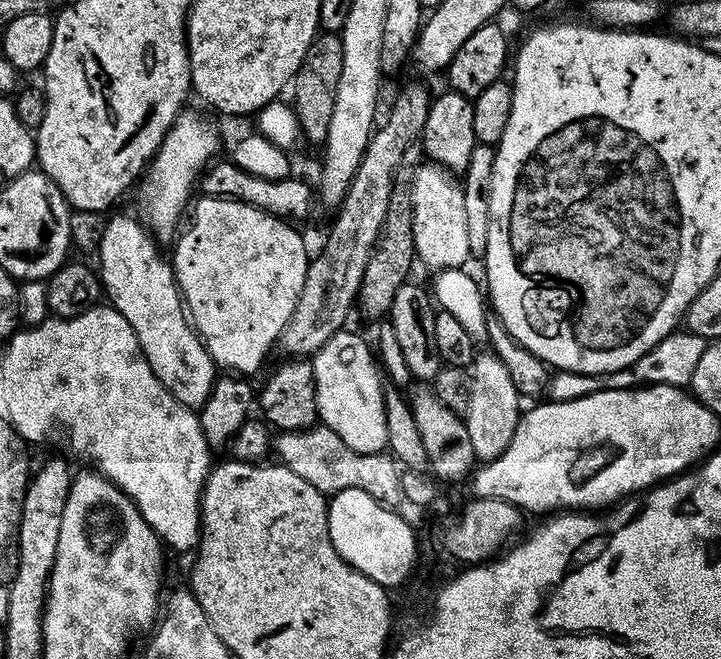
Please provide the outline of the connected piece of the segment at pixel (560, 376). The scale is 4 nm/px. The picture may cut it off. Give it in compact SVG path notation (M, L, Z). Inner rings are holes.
M677 330L666 338L662 338L662 342L658 342L650 351L642 354L642 358L638 358L630 367L617 372L607 372L604 376L595 376L594 374L557 371L548 381L547 399L566 402L589 396L595 392L603 392L605 388L631 388L650 384L669 384L675 388L684 388L692 383L694 369L702 358L705 343L698 334L687 330Z

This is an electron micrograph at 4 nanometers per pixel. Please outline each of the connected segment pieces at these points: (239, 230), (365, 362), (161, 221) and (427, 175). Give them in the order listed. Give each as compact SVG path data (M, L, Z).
M201 195L195 201L194 207L191 209L192 221L188 224L188 229L184 233L177 235L174 240L176 249L170 255L170 263L173 272L176 273L176 284L180 287L180 294L184 297L184 307L188 313L188 319L196 333L200 335L200 340L206 346L206 350L212 356L217 369L227 370L232 374L248 374L244 372L256 372L264 364L264 359L268 356L268 351L274 348L279 341L282 330L286 326L286 322L290 318L290 314L294 314L294 306L298 302L298 294L302 294L302 282L306 282L306 270L310 259L310 251L304 245L304 240L295 232L293 225L287 219L279 216L272 216L269 212L258 210L249 204L243 204L237 200L223 200L217 196Z
M341 330L311 357L313 378L316 379L317 410L323 427L334 430L350 450L358 450L362 454L384 452L388 446L386 438L386 410L384 409L384 386L381 369L373 349L360 336L355 336L349 330Z
M191 110L180 113L180 117L176 119L174 126L166 134L162 146L153 156L151 164L146 169L146 175L139 185L139 188L141 187L141 213L139 212L139 215L146 221L147 227L154 230L157 241L173 239L172 227L179 222L184 207L186 207L185 212L189 207L190 201L193 199L192 188L194 192L204 169L213 163L214 157L217 155L215 152L219 148L220 140L216 137L215 130L208 128L207 122L198 113L191 112Z
M424 162L420 164L413 178L413 246L419 263L424 263L431 270L458 268L467 265L470 248L470 234L466 228L466 205L462 202L463 187L457 177L439 164Z

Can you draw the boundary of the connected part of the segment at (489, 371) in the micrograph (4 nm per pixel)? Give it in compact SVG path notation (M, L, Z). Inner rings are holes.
M490 350L481 351L473 360L470 369L470 398L464 409L464 424L469 431L470 443L474 447L475 456L479 461L488 463L500 457L510 444L517 429L517 422L522 415L520 408L521 395L512 382L508 369Z

